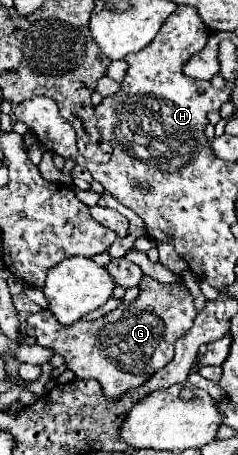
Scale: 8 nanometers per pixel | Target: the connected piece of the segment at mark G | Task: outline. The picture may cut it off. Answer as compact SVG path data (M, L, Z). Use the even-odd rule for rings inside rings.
M144 275L138 287L138 297L126 309L114 309L96 321L76 321L68 327L60 325L50 311L40 311L26 319L26 333L36 337L42 347L60 353L76 377L94 377L108 397L120 397L172 361L174 343L196 317L194 299L184 281L158 283Z

